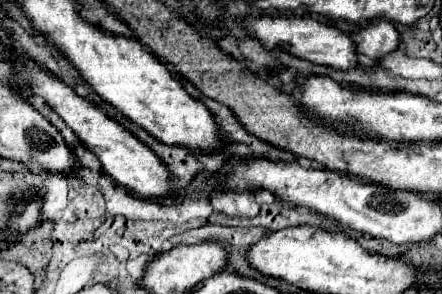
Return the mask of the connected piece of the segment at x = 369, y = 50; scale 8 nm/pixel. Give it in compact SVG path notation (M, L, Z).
M379 20L353 34L353 40L357 44L357 52L371 60L379 60L381 56L387 56L399 48L401 34L391 22Z

